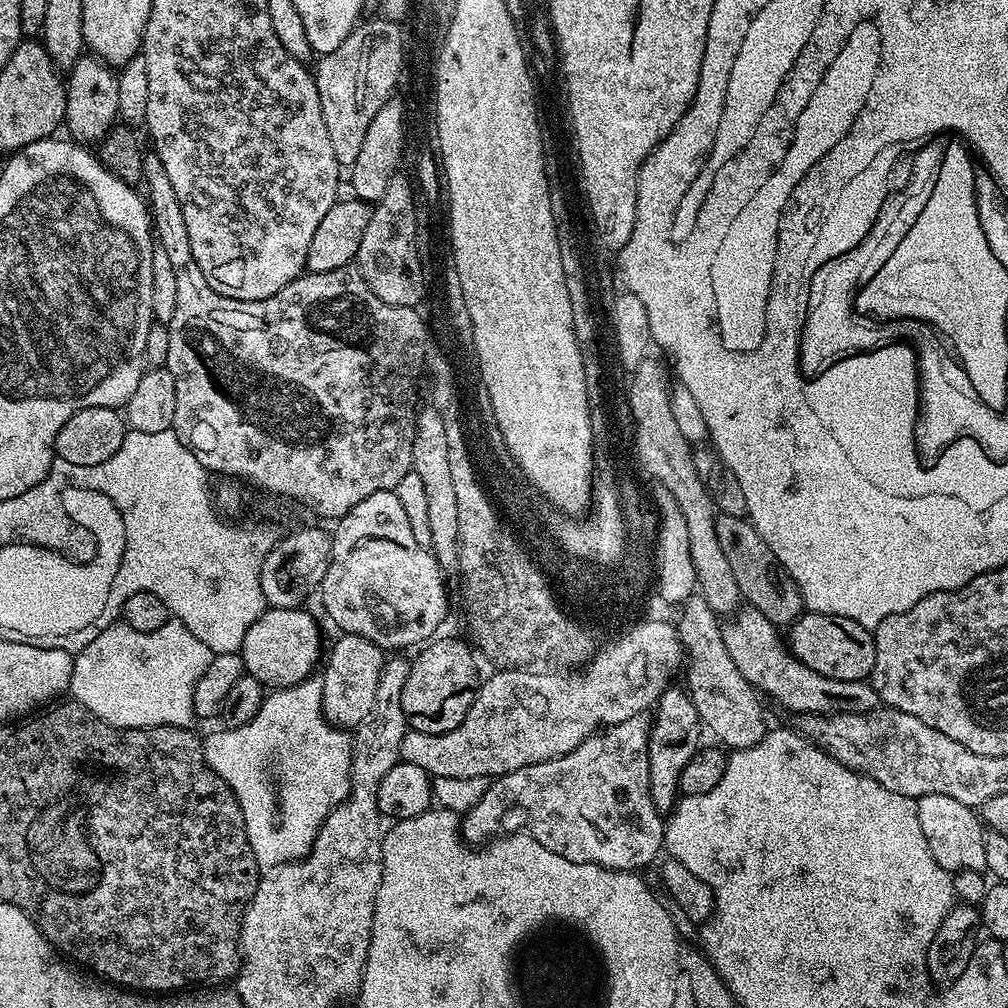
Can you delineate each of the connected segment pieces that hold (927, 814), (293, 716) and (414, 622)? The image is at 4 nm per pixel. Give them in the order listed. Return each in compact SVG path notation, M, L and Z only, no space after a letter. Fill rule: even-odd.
M926 794L916 800L918 823L922 834L926 834L926 846L934 854L934 862L942 866L949 874L970 870L984 872L986 869L986 850L982 846L985 827L977 813L946 794Z
M313 674L309 676L307 680L298 682L289 688L277 688L269 691L267 695L265 695L258 714L254 714L254 718L250 718L250 722L246 722L237 728L225 727L223 731L224 732L212 732L208 737L206 735L203 737L204 760L208 763L209 770L214 774L218 774L218 778L222 778L222 782L226 782L226 786L230 786L230 790L238 802L238 806L242 810L242 818L246 826L246 838L250 842L250 850L254 850L254 858L265 869L304 859L304 857L308 855L308 851L311 850L314 838L318 834L318 830L322 826L324 819L347 798L348 791L352 788L350 786L352 737L345 729L333 726L328 717L325 716L324 703L322 702L321 677Z
M395 491L379 492L370 494L370 498L362 498L354 510L335 521L334 528L336 532L331 533L330 566L326 566L326 578L322 578L318 597L324 603L325 614L340 627L339 631L370 638L370 642L385 650L415 649L431 641L439 633L436 631L448 612L448 594L444 586L446 574L431 551L414 542L410 522Z

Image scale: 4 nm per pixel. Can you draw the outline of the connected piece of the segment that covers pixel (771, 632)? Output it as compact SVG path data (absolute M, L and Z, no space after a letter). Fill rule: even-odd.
M749 606L741 607L731 613L729 620L732 621L729 624L725 623L722 628L726 650L730 654L734 666L738 666L742 678L746 678L752 683L752 687L763 693L765 697L767 697L766 695L773 696L782 707L789 708L792 714L819 716L838 712L871 712L873 708L877 707L876 692L872 689L871 683L862 680L842 682L834 678L826 678L822 674L818 674L818 670L810 670L810 666L806 666L790 651L781 629L773 625L758 609Z

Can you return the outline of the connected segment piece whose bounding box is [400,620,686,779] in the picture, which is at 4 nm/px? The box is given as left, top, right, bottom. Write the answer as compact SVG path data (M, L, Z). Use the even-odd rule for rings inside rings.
M644 620L641 624L630 625L625 632L618 633L613 640L607 640L605 639L596 648L591 659L583 665L582 670L574 670L578 672L530 672L534 670L529 670L527 667L506 668L493 671L493 676L485 684L483 681L477 687L474 702L470 706L466 718L462 718L462 722L457 728L449 732L443 732L442 734L426 734L425 732L413 732L411 730L405 732L400 746L401 761L406 764L413 764L414 766L422 766L422 770L426 770L431 777L441 776L442 778L468 779L487 776L489 778L495 778L502 774L510 774L527 764L546 762L547 760L558 758L562 754L570 754L570 750L574 750L586 738L596 735L597 731L603 729L605 726L611 726L618 722L626 722L626 718L634 718L635 716L647 713L655 705L656 701L659 700L660 695L663 694L665 689L673 683L672 675L679 668L681 671L682 665L686 660L684 648L680 644L680 633L677 632L675 623L669 622L667 624L664 620Z

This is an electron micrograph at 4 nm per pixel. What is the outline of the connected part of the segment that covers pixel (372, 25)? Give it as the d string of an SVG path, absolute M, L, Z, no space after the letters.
M375 19L357 23L346 42L338 50L323 53L320 65L314 68L322 119L341 166L355 165L374 114L393 97L400 71L406 68L406 39L400 33L401 25L395 20Z

